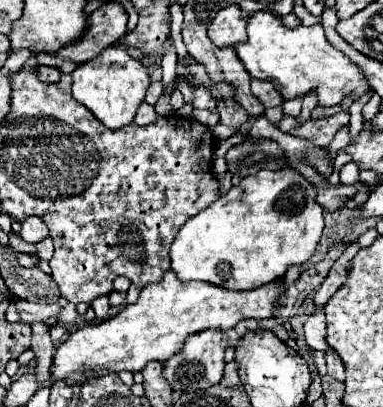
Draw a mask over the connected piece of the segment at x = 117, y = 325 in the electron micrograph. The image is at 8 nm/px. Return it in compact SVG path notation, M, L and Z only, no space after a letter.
M167 271L159 283L141 289L139 299L127 305L115 317L73 331L53 357L49 383L65 381L67 385L83 385L89 377L103 377L119 371L141 371L149 361L165 363L171 359L189 335L205 329L233 329L243 319L267 319L275 309L277 297L283 293L281 281L273 281L253 291L227 291L203 281L183 283L173 271Z

